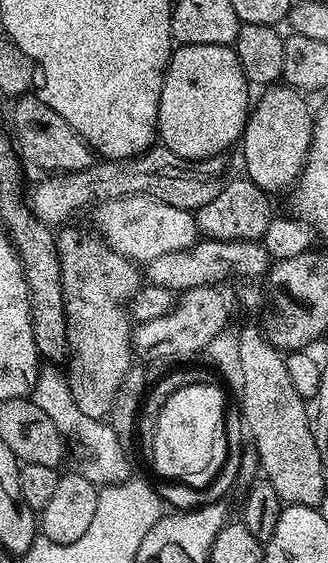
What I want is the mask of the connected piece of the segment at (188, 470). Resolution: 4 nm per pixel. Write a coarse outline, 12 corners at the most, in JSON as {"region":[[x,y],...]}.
{"region":[[178,388],[156,418],[152,466],[208,486],[228,455],[224,394]]}

